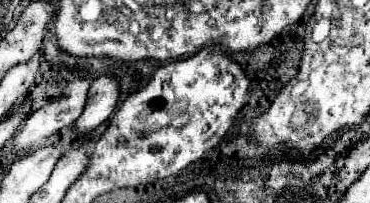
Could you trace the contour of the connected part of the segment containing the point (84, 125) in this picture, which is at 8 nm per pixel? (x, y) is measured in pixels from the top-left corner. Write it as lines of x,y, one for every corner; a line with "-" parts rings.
115,74
99,76
91,84
89,100
85,104
83,114
75,122
77,132
87,134
89,130
93,130
101,122
105,122
113,114
113,110
119,102
119,92
121,92
121,88
119,88
119,80
115,78

